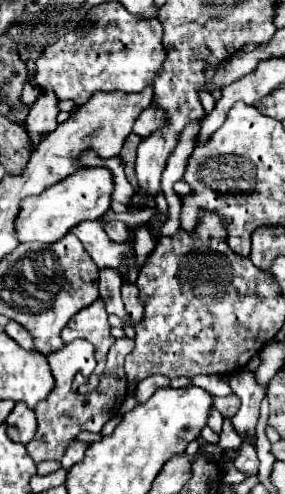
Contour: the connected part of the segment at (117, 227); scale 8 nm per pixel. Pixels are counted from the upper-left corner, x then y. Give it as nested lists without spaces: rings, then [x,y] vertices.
[[[106,222],[106,224],[104,224],[104,230],[106,230],[106,234],[108,234],[114,242],[124,242],[124,240],[126,240],[126,234],[128,234],[124,222]]]

